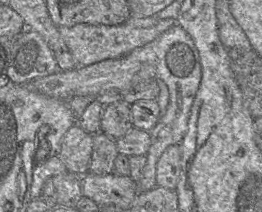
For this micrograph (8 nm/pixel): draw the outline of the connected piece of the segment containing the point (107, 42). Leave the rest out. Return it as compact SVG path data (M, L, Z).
M165 18L159 20L156 25L149 28L136 28L128 24L77 24L71 27L56 26L56 28L67 50L72 54L76 67L84 67L103 60L123 57L133 50L152 42L175 23L175 19Z

